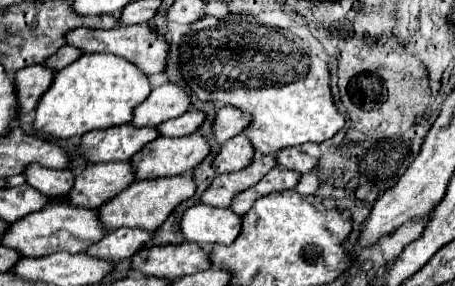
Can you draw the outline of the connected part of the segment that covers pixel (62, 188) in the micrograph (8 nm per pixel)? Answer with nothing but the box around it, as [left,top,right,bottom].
[23,164,73,196]

